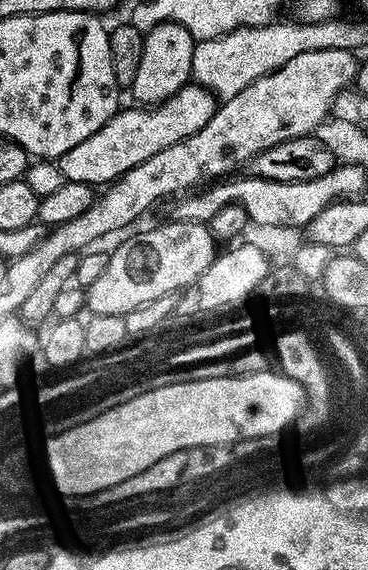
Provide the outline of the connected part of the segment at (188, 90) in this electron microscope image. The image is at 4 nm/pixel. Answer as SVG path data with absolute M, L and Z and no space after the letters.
M188 82L161 104L132 107L122 107L91 138L79 142L79 146L67 150L67 154L55 161L66 180L94 186L112 184L127 170L139 166L139 162L147 162L151 154L159 154L159 150L167 150L167 146L175 146L175 142L183 142L183 138L191 138L191 134L203 130L217 113L219 100L203 85Z

